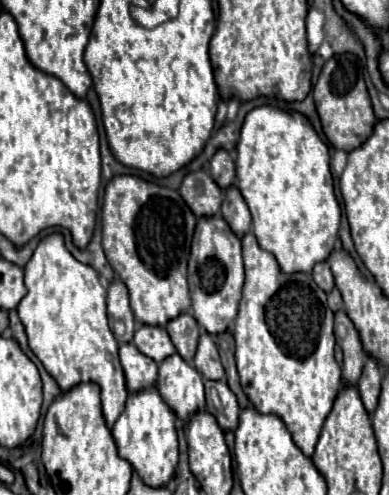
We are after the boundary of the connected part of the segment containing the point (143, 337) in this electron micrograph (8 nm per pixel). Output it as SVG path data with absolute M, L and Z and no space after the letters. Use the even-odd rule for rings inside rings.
M138 325L136 333L134 333L134 345L148 355L150 359L154 359L156 363L160 363L162 359L166 359L168 355L176 353L170 335L164 327L154 327L154 325Z

